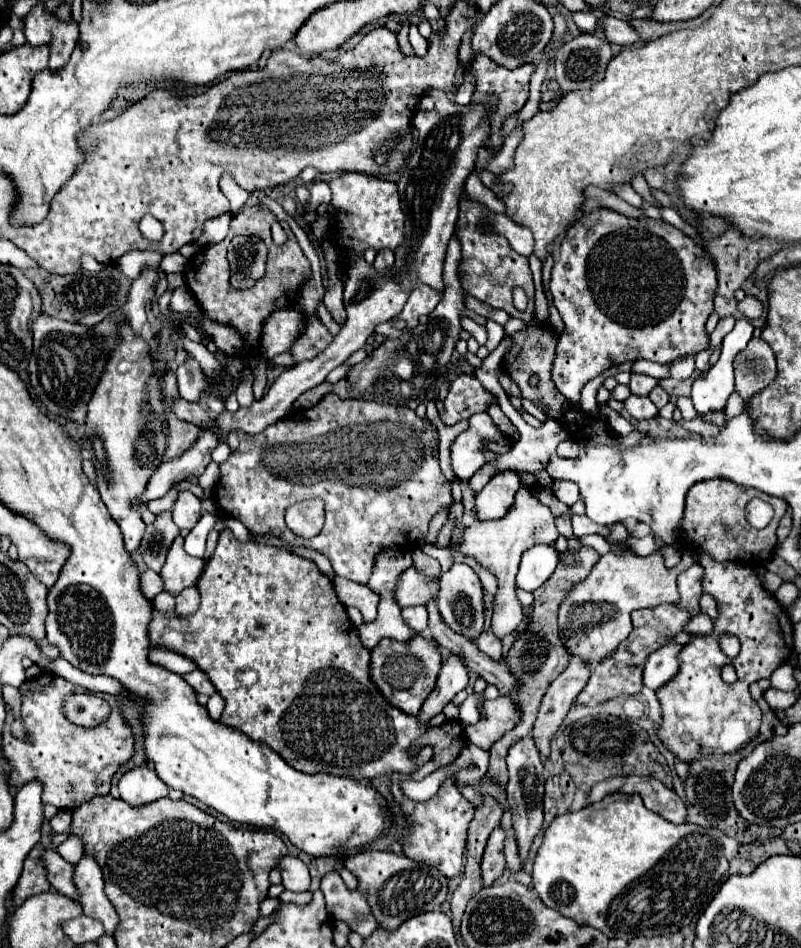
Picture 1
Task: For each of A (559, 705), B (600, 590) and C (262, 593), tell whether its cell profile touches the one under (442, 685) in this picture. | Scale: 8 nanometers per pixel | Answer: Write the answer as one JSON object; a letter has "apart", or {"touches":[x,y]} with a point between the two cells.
{"A":"apart","B":"apart","C":{"touches":[421,722]}}

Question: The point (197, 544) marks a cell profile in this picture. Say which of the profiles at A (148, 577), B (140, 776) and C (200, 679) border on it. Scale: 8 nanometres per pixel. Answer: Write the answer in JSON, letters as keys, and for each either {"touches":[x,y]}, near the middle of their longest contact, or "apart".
{"A":"apart","B":"apart","C":"apart"}

